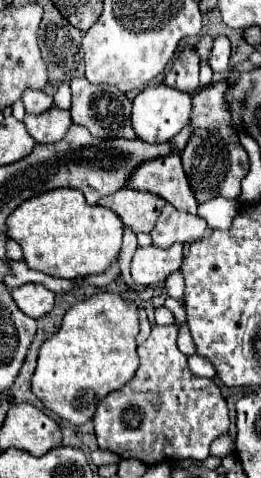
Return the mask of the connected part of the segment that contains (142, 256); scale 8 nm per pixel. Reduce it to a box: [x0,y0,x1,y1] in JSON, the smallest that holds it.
[131,244,183,286]

